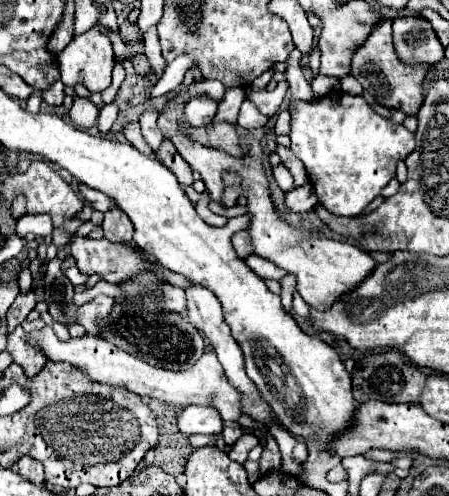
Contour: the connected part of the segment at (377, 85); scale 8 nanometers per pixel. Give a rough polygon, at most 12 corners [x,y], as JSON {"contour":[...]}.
{"contour":[[383,20],[351,76],[387,110],[415,116],[429,64],[405,64]]}

